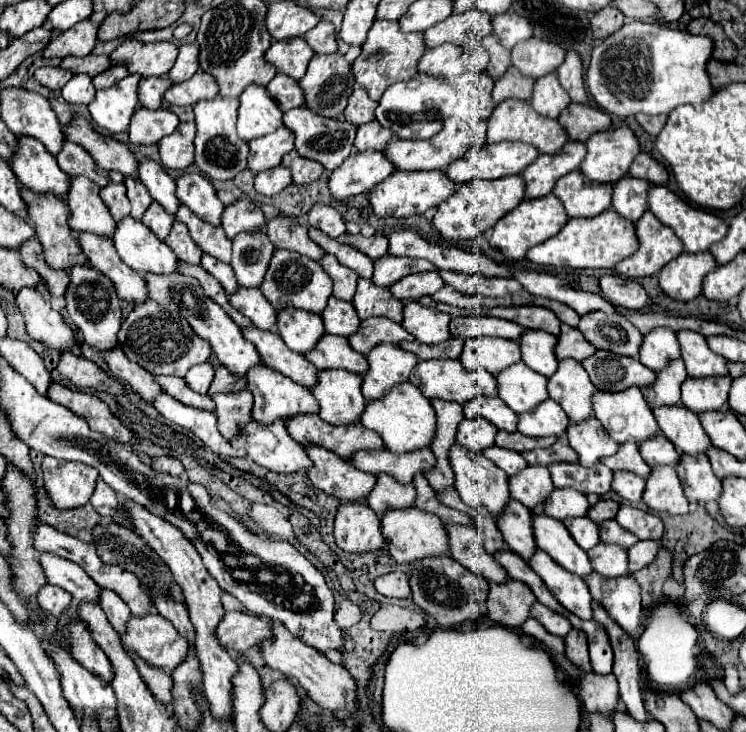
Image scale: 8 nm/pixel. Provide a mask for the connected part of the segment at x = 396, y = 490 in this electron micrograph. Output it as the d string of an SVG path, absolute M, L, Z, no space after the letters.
M388 474L376 476L376 486L372 488L372 494L368 494L368 506L382 516L386 510L392 508L408 508L414 506L416 490L414 486L402 486L394 478L388 478Z

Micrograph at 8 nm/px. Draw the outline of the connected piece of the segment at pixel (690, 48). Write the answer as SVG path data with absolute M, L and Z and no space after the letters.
M632 20L594 48L586 82L592 98L608 114L670 114L680 104L706 102L714 94L706 74L712 48L714 40L710 36L694 36L658 22Z

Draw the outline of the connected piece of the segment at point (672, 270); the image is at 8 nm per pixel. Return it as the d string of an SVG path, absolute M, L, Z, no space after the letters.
M682 252L678 258L668 262L660 274L660 288L674 300L694 300L702 292L702 280L708 272L716 270L718 264L710 252L688 254Z

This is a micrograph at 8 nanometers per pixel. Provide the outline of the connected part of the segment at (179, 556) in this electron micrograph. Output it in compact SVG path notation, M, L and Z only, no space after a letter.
M122 500L122 504L128 508L132 522L134 522L134 532L138 536L142 536L146 540L146 544L156 550L156 554L162 558L162 562L170 568L172 572L172 580L182 588L188 612L190 612L190 622L196 630L196 656L200 658L200 670L202 670L202 692L210 702L210 710L214 716L232 716L232 676L236 674L238 666L234 662L234 658L228 654L228 650L224 650L224 646L220 646L218 638L216 638L216 626L220 622L220 618L224 616L224 608L222 608L222 590L218 586L218 582L208 574L208 570L202 564L200 554L196 552L196 548L192 546L192 542L170 522L156 518L154 514L150 514L146 508L134 504L132 500Z

